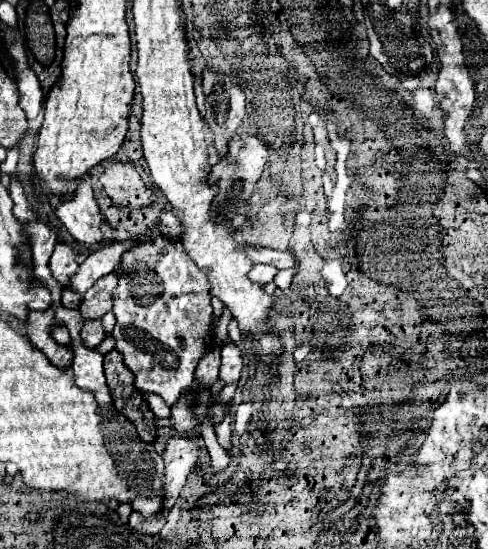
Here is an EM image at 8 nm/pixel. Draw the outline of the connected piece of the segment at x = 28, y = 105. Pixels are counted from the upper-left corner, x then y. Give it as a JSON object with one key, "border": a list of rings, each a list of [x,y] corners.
{"border":[[[32,71],[18,75],[18,91],[20,91],[20,105],[26,111],[28,119],[36,119],[42,109],[44,91]]]}

